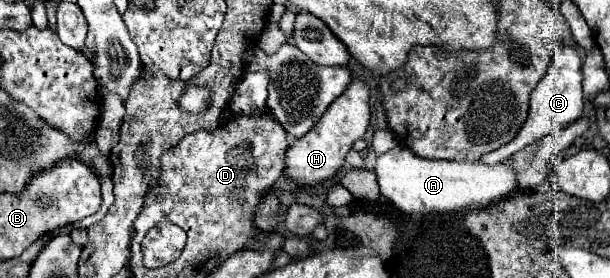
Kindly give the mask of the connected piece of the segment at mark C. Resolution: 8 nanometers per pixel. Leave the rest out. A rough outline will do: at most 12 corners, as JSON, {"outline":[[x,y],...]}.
{"outline":[[566,44],[530,94],[512,142],[480,160],[502,162],[580,118],[582,52]]}

